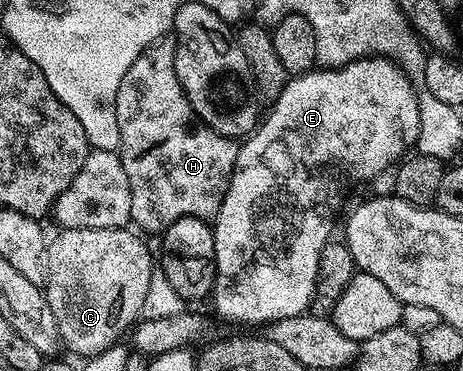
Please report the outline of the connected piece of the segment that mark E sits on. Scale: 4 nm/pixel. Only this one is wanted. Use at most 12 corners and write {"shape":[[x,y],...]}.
{"shape":[[395,60],[302,72],[237,149],[213,308],[306,315],[345,192],[416,145]]}

